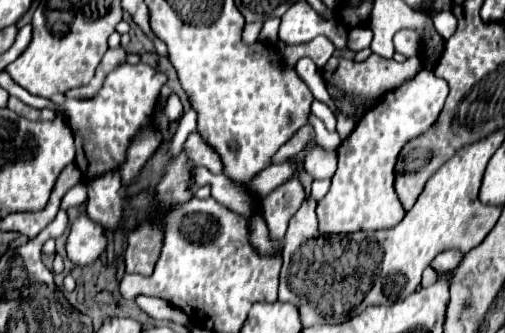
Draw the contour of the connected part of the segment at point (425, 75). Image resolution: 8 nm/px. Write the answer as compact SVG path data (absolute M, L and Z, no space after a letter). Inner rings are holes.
M424 68L416 78L386 92L376 106L358 120L356 132L352 132L338 148L338 170L332 178L332 188L316 206L320 234L386 230L394 228L404 218L406 212L394 192L396 160L408 140L420 136L436 122L446 96L448 82ZM366 124L370 124L370 140L366 140Z

